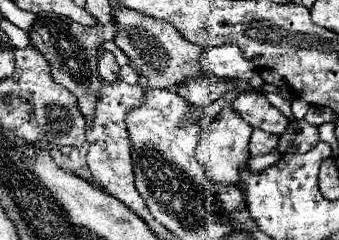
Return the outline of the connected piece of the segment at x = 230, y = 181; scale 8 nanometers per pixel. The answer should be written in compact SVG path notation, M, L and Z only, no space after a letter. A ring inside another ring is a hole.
M236 91L226 93L228 103L222 107L222 111L216 115L216 119L210 123L208 129L200 131L198 135L198 147L196 147L196 159L202 163L206 177L216 183L216 185L236 185L238 189L244 191L244 183L242 183L242 169L248 167L248 159L250 159L250 135L252 135L252 127L230 109L232 101L236 99Z

